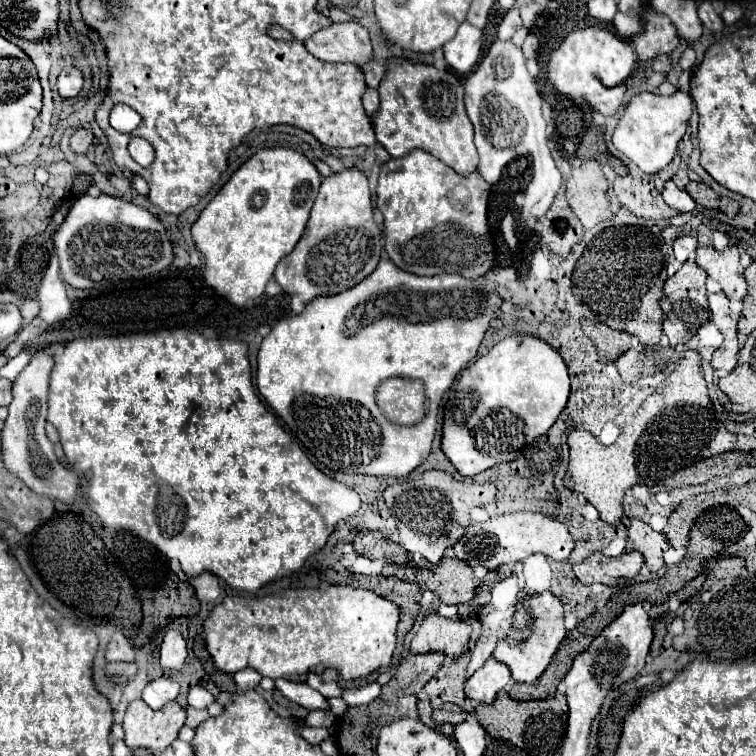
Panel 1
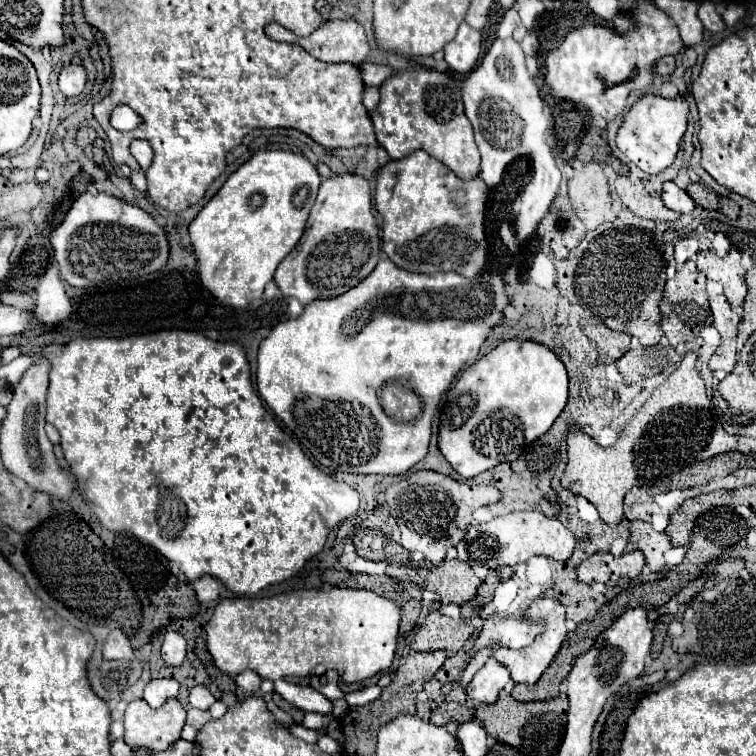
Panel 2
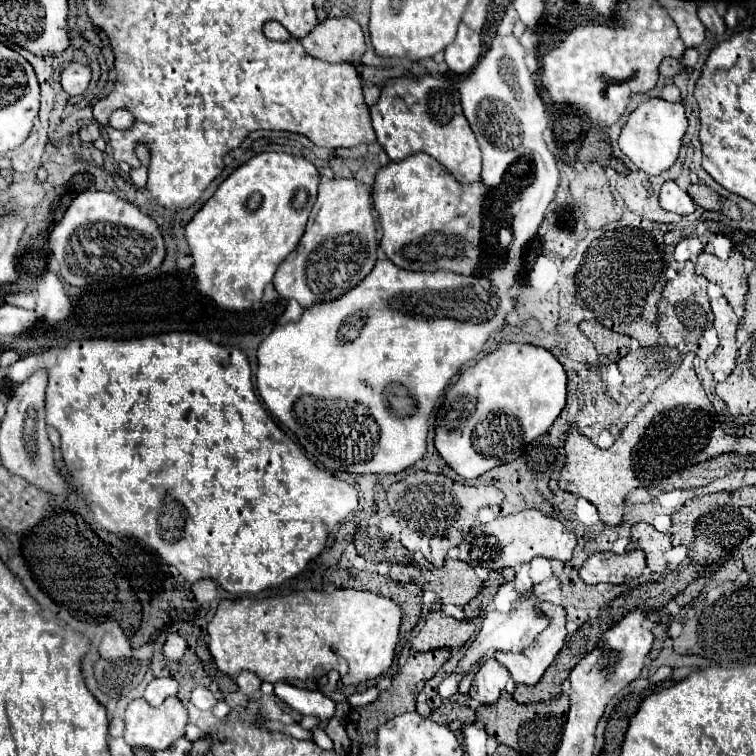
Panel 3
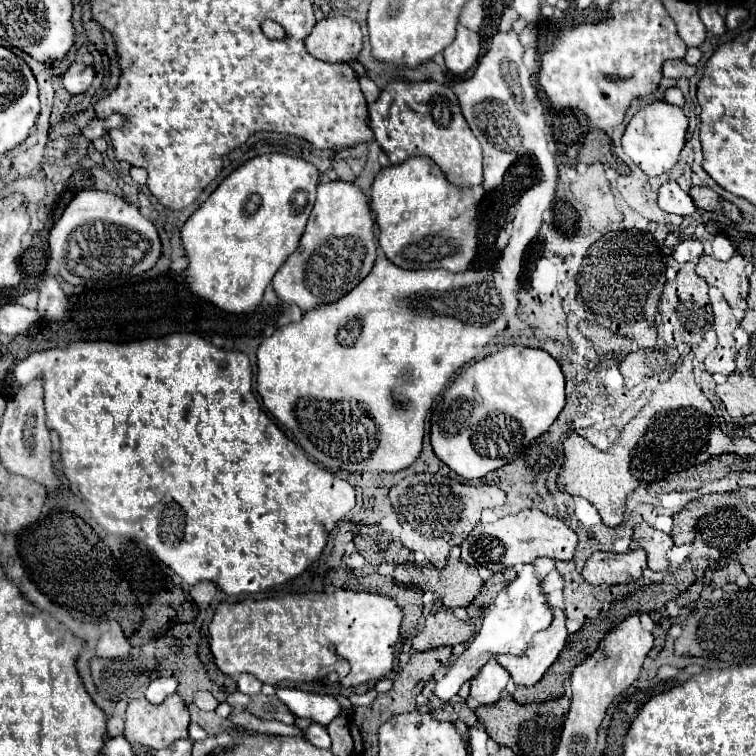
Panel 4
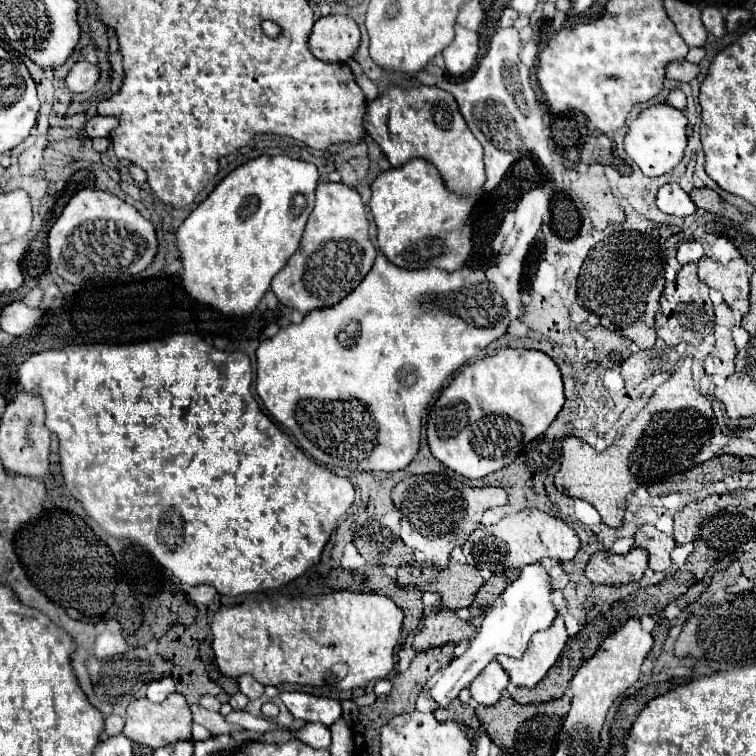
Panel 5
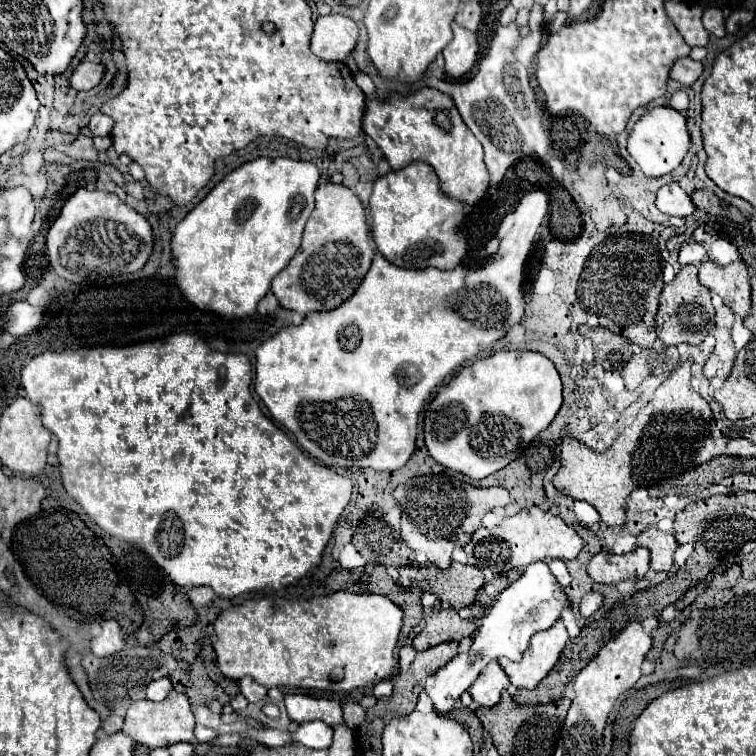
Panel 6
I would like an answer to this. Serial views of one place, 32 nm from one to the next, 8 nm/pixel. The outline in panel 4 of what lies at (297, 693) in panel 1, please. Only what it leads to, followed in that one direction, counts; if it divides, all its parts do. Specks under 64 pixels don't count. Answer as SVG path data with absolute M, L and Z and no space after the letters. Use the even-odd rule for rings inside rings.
M278 688L278 698L290 708L298 718L308 718L322 726L328 726L332 718L340 714L340 704L332 696L302 692L294 688Z

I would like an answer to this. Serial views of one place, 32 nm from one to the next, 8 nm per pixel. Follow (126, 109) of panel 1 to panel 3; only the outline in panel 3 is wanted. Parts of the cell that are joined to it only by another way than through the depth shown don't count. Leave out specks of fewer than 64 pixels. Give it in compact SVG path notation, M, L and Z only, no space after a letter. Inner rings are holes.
M118 110L118 112L114 112L112 116L110 116L110 120L108 120L108 126L112 126L112 128L130 128L132 126L132 122L130 122L130 112L128 110Z

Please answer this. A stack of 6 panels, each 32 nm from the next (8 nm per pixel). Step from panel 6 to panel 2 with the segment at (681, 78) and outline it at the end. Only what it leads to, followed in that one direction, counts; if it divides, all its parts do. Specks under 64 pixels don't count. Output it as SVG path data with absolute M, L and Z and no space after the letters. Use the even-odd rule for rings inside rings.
M664 56L664 58L656 64L656 72L658 72L660 76L670 76L674 70L676 70L676 60L674 60L674 56Z

